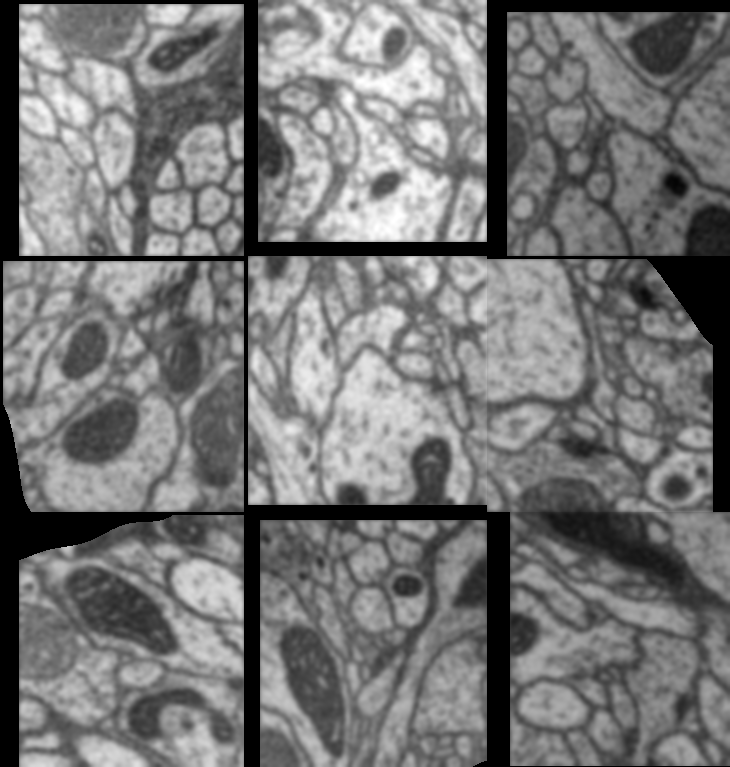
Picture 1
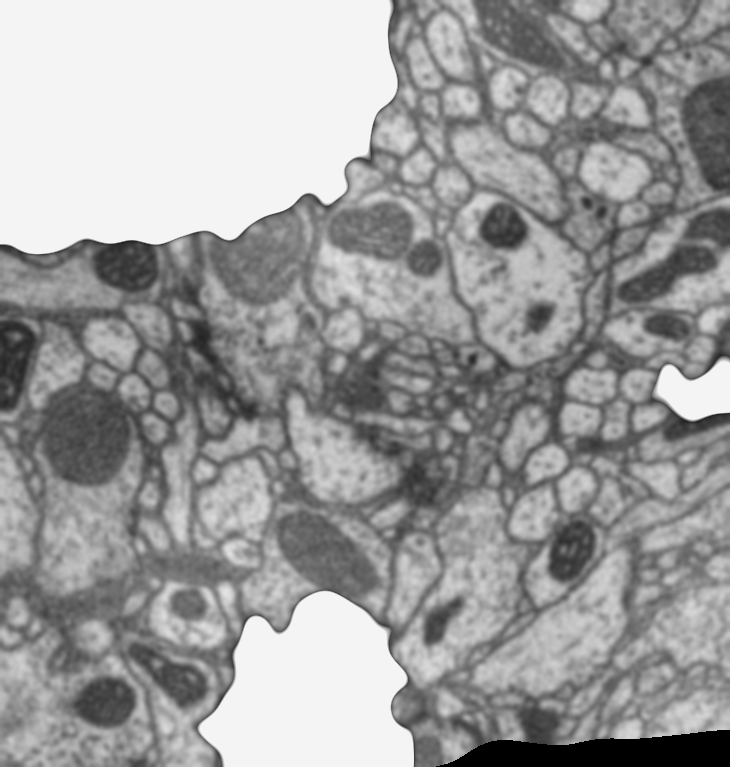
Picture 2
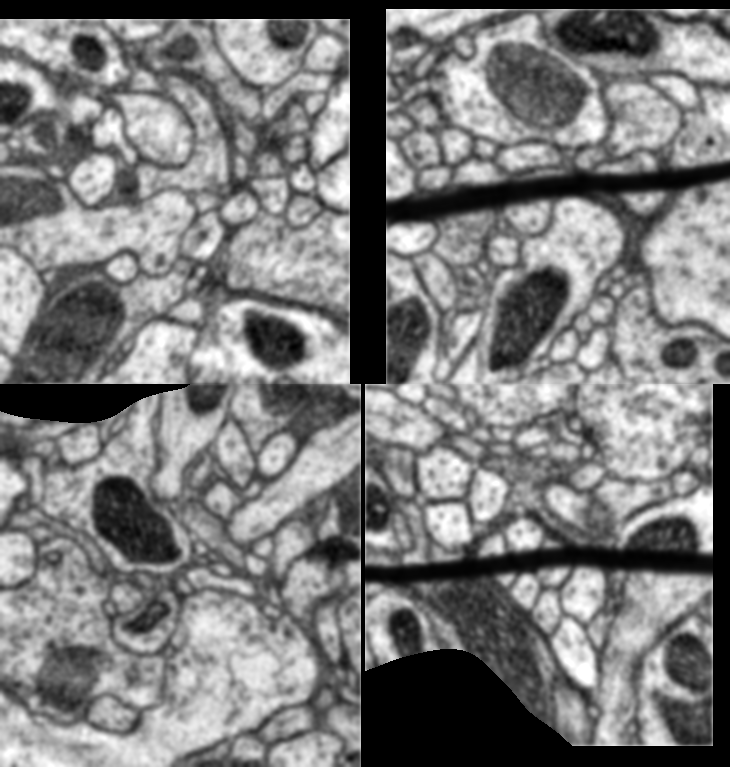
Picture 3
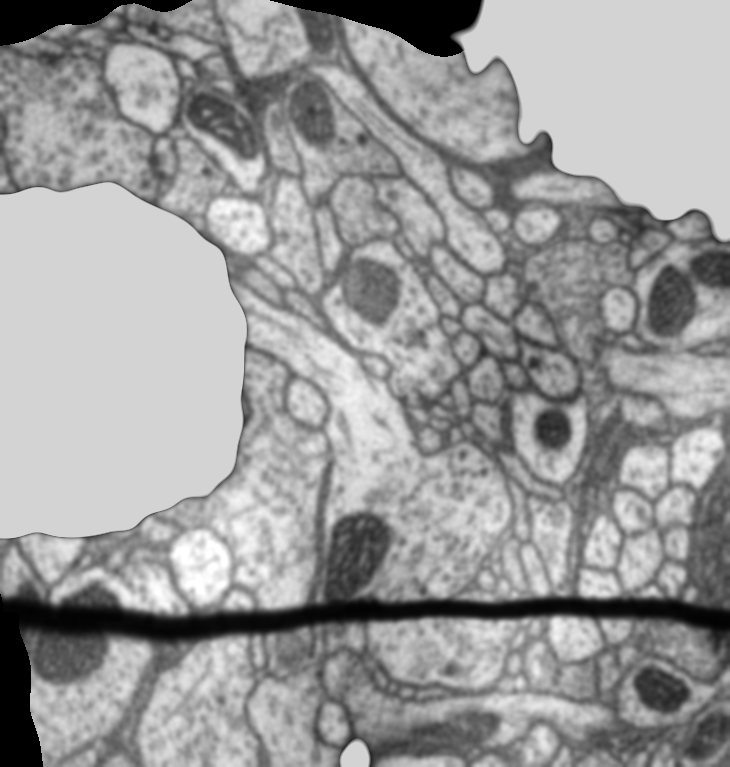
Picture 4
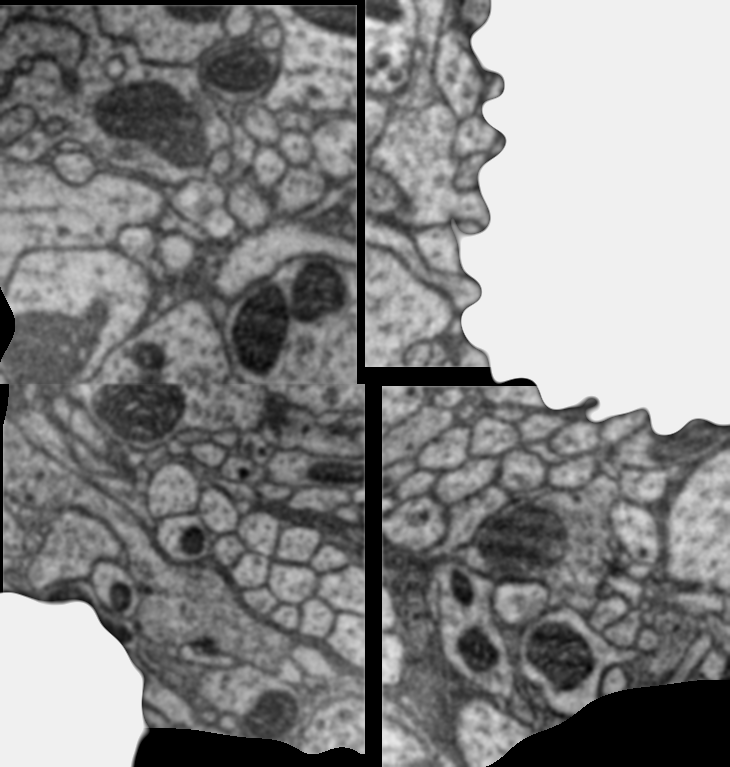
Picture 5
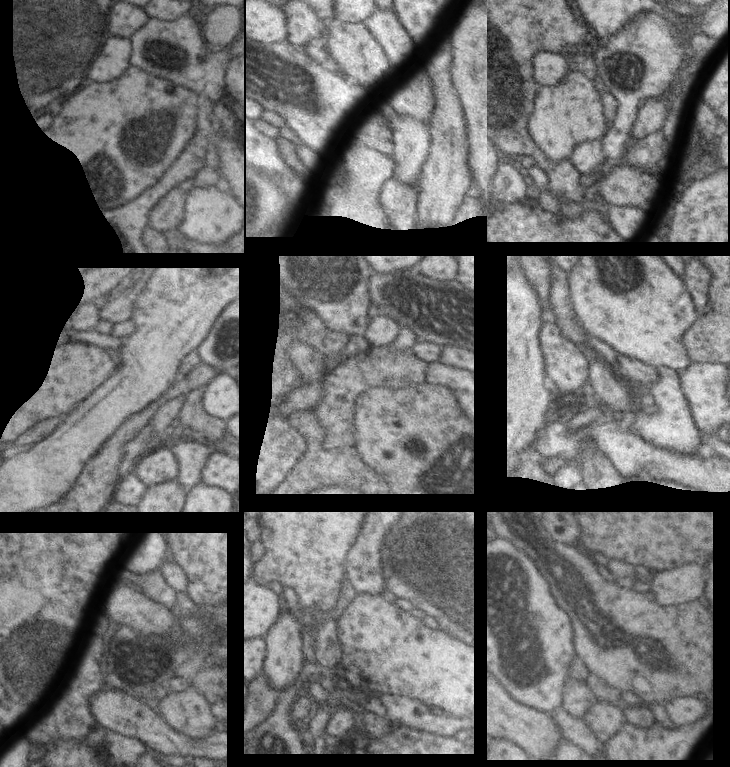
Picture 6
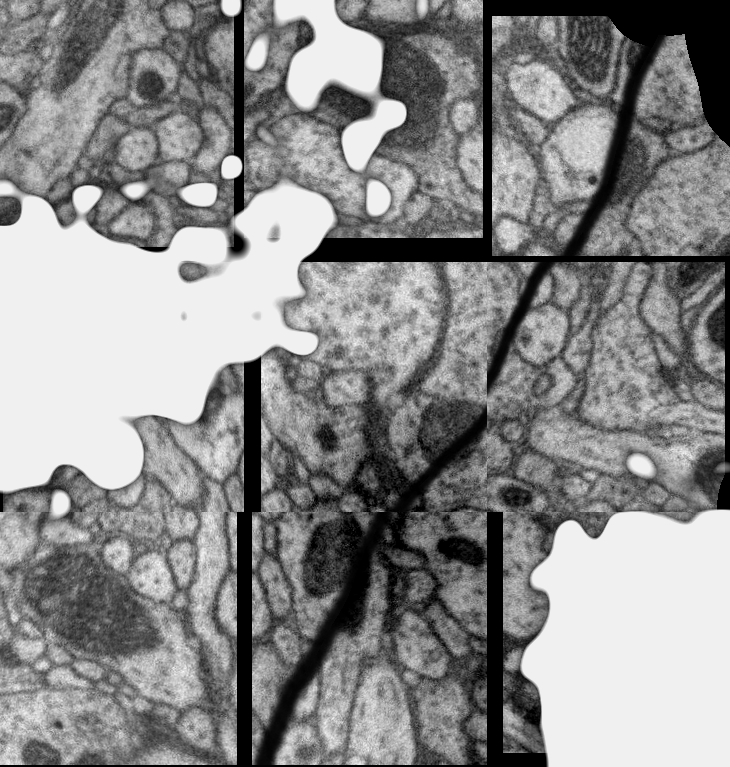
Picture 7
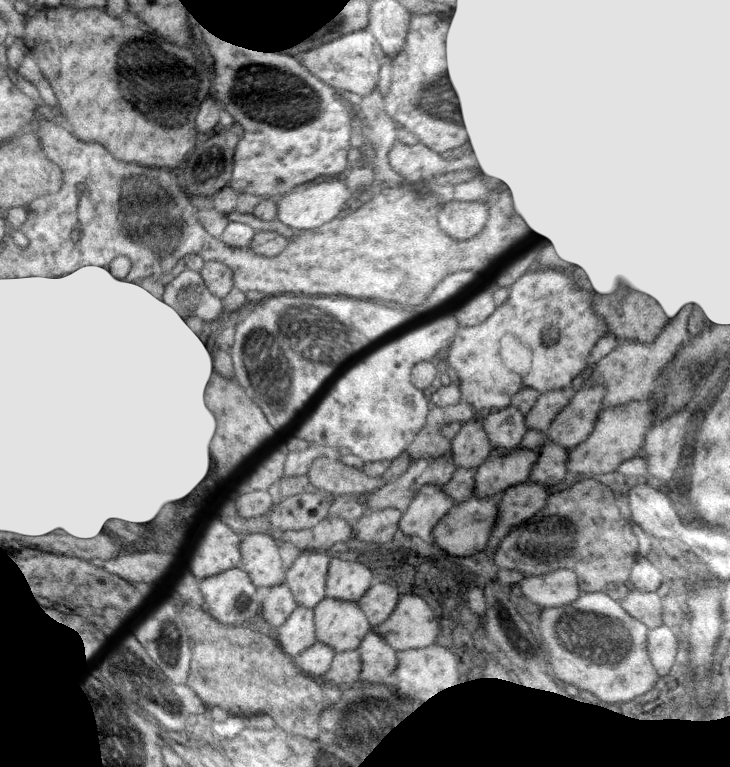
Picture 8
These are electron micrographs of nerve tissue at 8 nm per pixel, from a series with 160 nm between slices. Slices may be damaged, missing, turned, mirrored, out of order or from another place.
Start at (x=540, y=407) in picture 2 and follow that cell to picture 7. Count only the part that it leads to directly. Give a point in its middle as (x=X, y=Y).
(x=214, y=154)

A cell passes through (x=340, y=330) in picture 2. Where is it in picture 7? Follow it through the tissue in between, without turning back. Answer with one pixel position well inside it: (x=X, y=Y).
(x=335, y=390)

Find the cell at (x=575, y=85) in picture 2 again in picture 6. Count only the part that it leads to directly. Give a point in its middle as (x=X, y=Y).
(x=440, y=265)

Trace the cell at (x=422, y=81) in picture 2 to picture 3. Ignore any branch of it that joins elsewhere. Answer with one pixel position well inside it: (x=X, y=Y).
(x=512, y=160)

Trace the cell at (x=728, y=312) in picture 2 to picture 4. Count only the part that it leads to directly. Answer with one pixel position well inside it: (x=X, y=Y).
(x=695, y=455)

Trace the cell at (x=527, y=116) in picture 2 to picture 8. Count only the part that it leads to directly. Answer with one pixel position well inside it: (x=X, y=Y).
(x=522, y=501)

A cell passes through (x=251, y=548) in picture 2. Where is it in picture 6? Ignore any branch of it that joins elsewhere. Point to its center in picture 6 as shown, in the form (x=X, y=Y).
(x=549, y=69)

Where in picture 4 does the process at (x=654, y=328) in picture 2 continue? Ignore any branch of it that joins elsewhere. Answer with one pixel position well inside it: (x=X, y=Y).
(x=649, y=468)

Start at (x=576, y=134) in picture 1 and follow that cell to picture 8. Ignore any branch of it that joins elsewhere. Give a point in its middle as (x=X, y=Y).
(x=186, y=294)

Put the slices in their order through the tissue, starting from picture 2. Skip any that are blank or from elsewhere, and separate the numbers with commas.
2, 6, 7, 3, 4, 8, 5, 1

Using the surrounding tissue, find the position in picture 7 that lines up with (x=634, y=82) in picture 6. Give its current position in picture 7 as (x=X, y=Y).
(x=571, y=181)

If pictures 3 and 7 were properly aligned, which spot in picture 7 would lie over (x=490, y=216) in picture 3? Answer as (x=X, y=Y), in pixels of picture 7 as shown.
(x=140, y=538)

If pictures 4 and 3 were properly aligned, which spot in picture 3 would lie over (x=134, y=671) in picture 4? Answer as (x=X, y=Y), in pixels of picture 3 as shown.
(x=242, y=81)

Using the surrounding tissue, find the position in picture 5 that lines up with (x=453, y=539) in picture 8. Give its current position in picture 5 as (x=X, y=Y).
(x=426, y=528)

